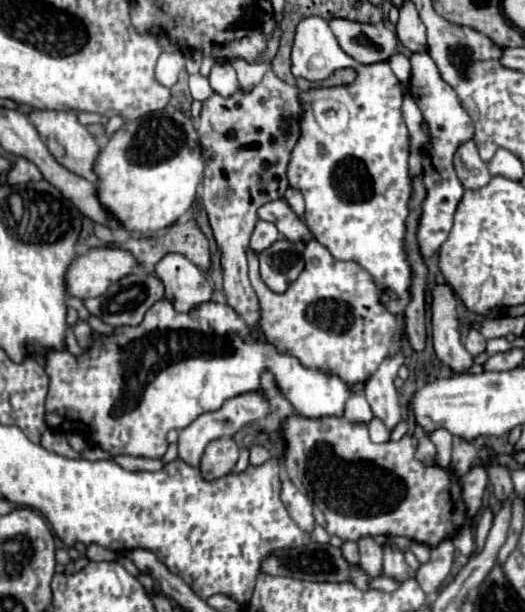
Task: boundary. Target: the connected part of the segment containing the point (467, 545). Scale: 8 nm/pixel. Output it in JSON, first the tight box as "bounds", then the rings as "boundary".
{"bounds":[452,526,474,556],"boundary":[[[468,526],[460,528],[460,532],[454,536],[452,542],[454,542],[456,550],[462,552],[464,556],[470,556],[474,552],[474,534],[472,534],[472,530]]]}

